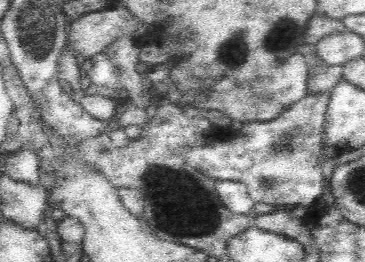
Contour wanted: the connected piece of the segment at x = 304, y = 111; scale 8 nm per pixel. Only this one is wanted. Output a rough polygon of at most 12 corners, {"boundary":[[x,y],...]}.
{"boundary":[[330,92],[180,149],[255,203],[310,207]]}

